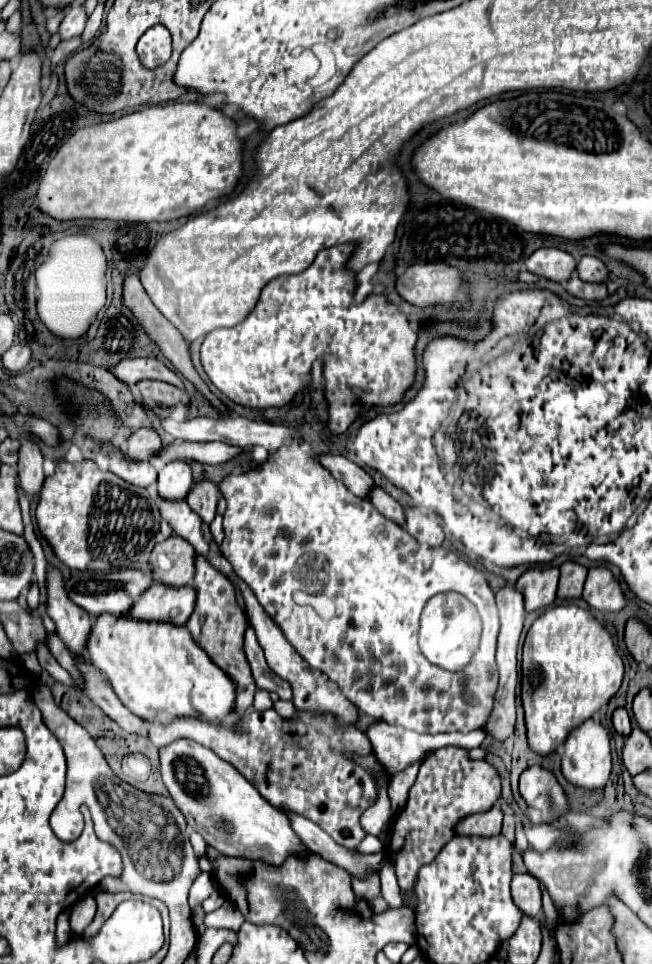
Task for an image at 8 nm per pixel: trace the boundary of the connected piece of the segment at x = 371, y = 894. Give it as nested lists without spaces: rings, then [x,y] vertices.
[[[378,874],[370,876],[370,880],[352,880],[352,890],[362,900],[372,900],[380,894],[380,878]]]

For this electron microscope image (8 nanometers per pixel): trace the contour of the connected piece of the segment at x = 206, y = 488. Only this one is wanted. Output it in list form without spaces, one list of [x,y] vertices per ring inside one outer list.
[[[200,480],[192,486],[192,490],[186,496],[190,508],[204,520],[212,522],[216,514],[216,502],[218,502],[218,486],[210,480]]]

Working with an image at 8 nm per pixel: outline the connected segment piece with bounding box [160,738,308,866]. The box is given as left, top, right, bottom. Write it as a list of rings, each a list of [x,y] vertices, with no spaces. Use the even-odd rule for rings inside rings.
[[[180,738],[160,748],[160,772],[174,804],[184,814],[188,826],[202,834],[206,844],[226,856],[264,860],[278,866],[288,854],[306,854],[306,846],[292,832],[288,818],[268,804],[258,790],[226,760],[210,748]]]

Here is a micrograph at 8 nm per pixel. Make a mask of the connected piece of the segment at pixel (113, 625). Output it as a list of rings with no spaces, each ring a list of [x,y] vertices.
[[[102,614],[96,616],[84,654],[106,672],[120,702],[142,718],[160,724],[168,724],[176,716],[200,716],[218,724],[230,722],[234,684],[192,640],[186,626]]]

